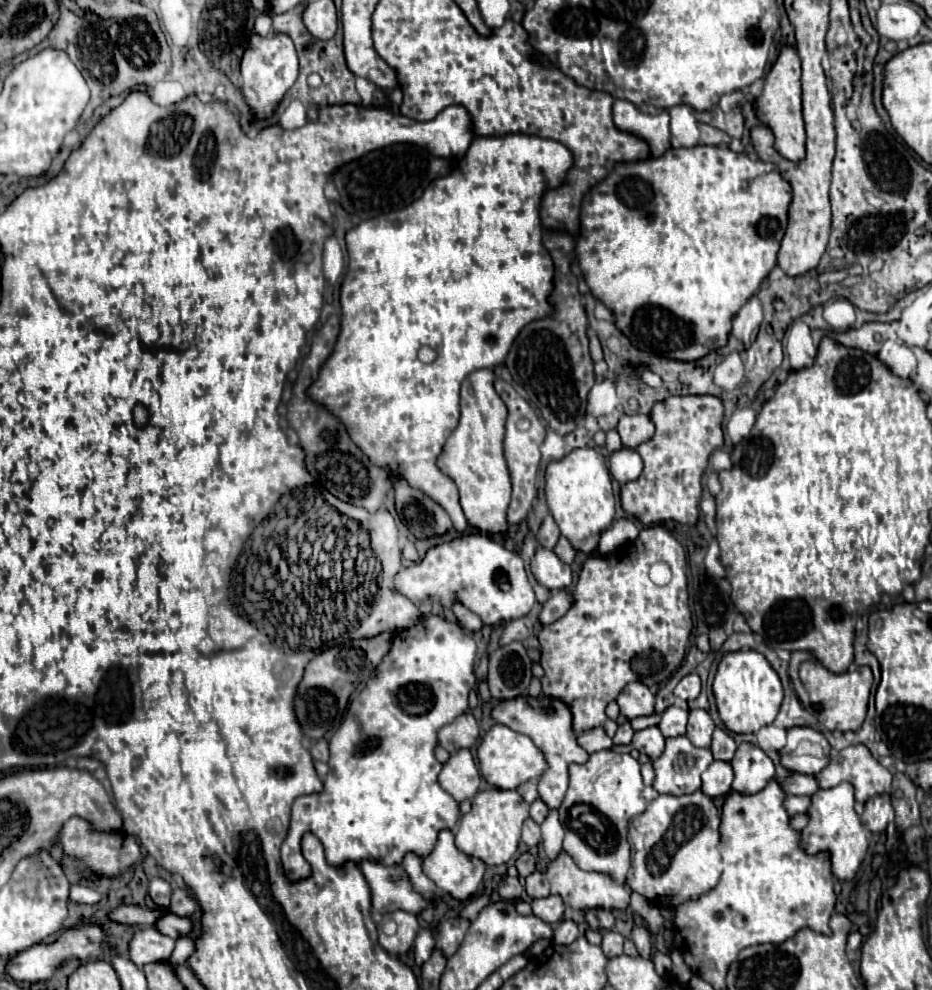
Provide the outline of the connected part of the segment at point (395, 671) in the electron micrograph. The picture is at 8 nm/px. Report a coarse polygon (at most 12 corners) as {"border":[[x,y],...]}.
{"border":[[430,616],[392,646],[298,796],[290,882],[402,864],[460,810],[438,728],[468,710],[476,642]]}

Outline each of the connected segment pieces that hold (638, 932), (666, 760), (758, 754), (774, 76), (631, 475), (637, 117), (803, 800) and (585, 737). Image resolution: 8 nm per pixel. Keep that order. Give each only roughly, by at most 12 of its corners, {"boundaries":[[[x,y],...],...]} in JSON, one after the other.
{"boundaries":[[[634,926],[630,940],[642,958],[652,958],[652,942],[646,926]],[[666,738],[652,760],[654,790],[684,796],[712,764],[708,748]],[[742,742],[732,758],[732,790],[754,794],[774,776],[774,762]],[[782,48],[758,120],[786,160],[804,158],[800,58]],[[626,446],[612,452],[612,478],[636,480],[644,468],[640,454]],[[614,100],[618,130],[644,138],[654,158],[670,148],[670,116]],[[788,796],[786,810],[790,816],[804,814],[810,796]],[[592,728],[578,736],[588,754],[612,746],[602,728]]]}

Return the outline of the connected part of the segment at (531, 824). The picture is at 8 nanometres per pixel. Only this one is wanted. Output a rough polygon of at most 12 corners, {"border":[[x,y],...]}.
{"border":[[524,820],[522,840],[526,846],[540,844],[540,826]]}

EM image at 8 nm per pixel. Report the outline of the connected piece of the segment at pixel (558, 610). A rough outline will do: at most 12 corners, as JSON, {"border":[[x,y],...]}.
{"border":[[560,590],[544,604],[540,622],[562,618],[572,608],[572,592]]}

